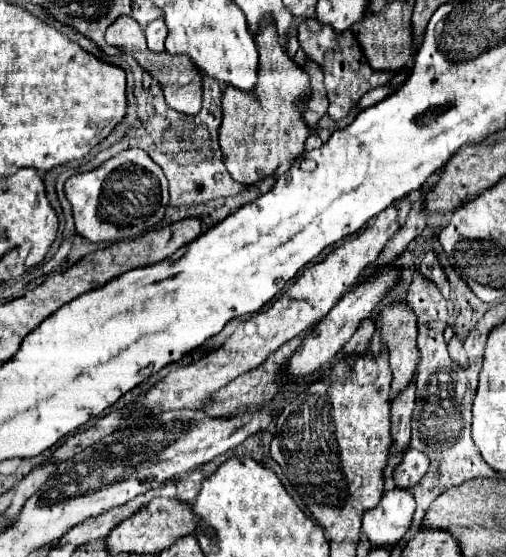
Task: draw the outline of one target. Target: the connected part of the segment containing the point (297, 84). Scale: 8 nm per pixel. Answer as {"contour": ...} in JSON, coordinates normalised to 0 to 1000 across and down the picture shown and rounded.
{"contour":[[[532,34],[516,41],[504,77],[516,106],[508,171],[484,171],[464,156],[449,156],[437,178],[441,221],[433,232],[433,260],[441,271],[441,293],[453,314],[480,332],[504,332],[520,318],[543,314],[547,300],[559,293],[595,282],[603,253],[615,242],[611,224],[587,196],[587,181],[607,178],[603,160],[611,160],[611,135],[571,106],[551,81],[547,56]]]}

